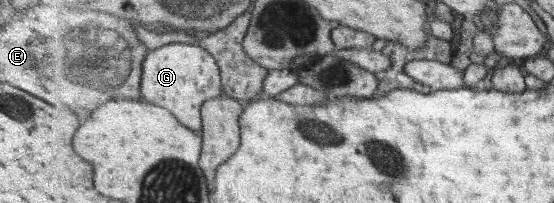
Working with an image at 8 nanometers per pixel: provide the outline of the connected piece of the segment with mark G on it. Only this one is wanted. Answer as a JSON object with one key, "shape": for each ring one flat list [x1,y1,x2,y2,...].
{"shape":[[181,43,164,45,147,55,143,71,143,83,141,84,143,97,147,97,149,103,155,103,155,105,161,105,161,107,173,111,173,115,177,115,177,119,181,119,181,123,185,123,189,129,201,133,204,126,202,118,204,103,223,95,225,92,220,65,214,55,200,45,182,45]]}

